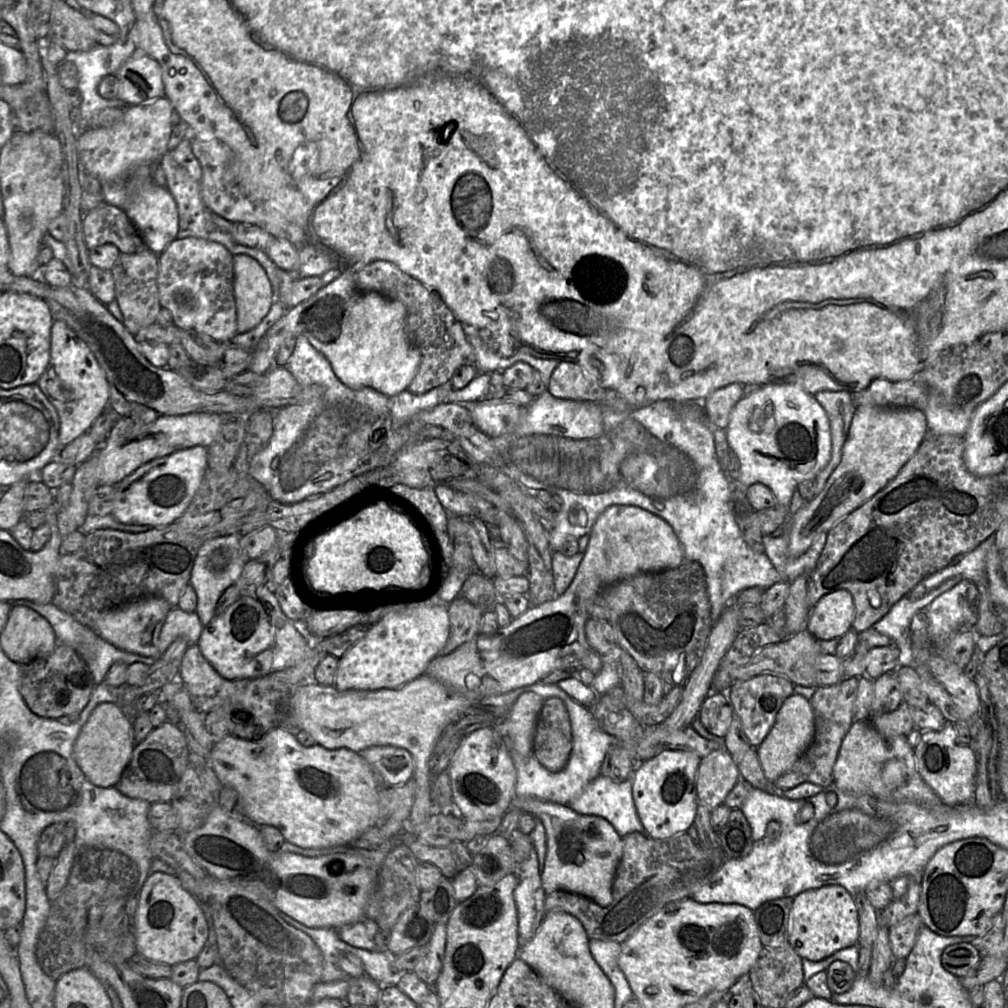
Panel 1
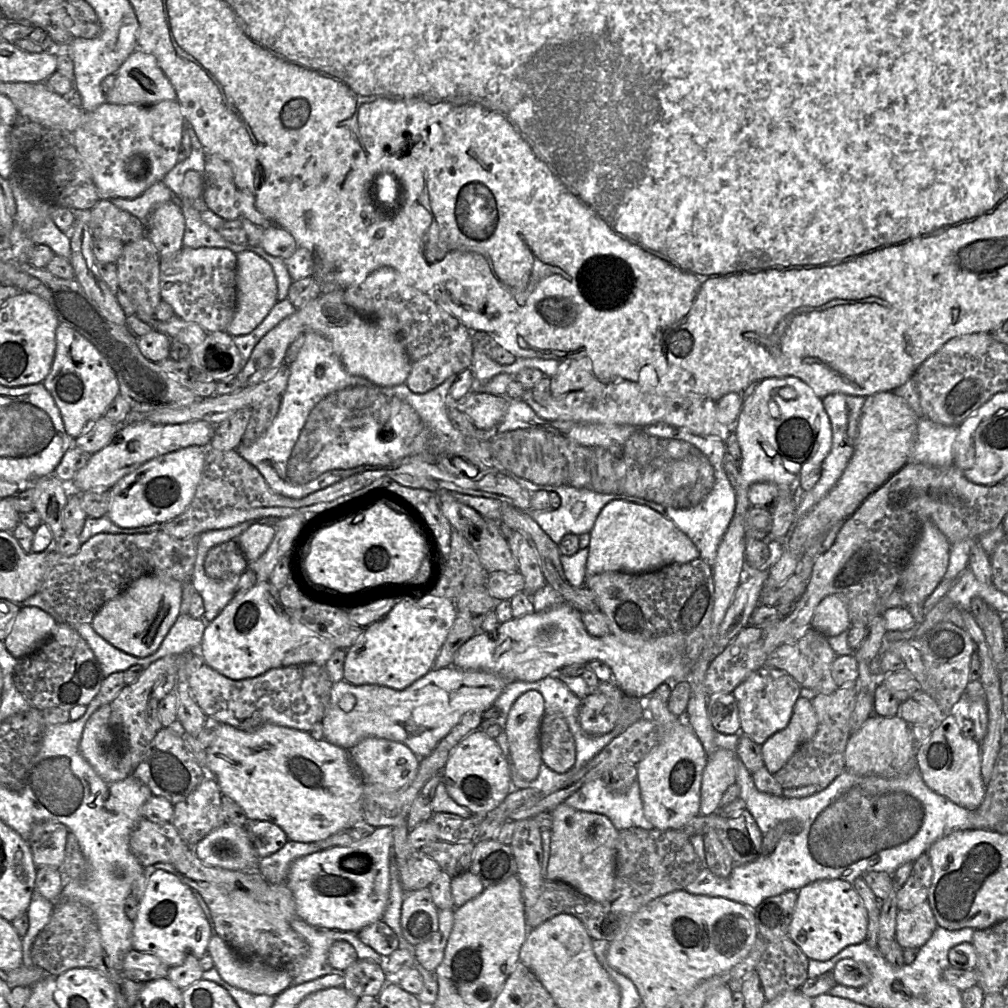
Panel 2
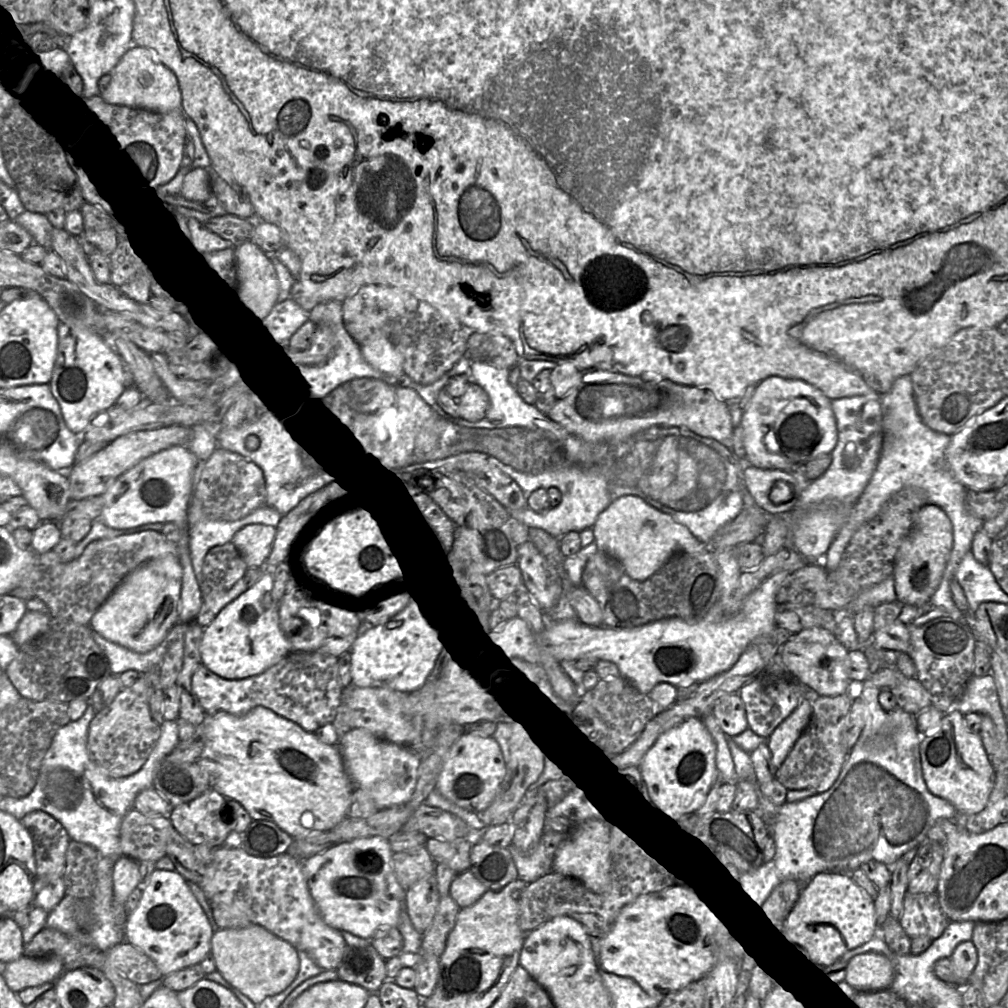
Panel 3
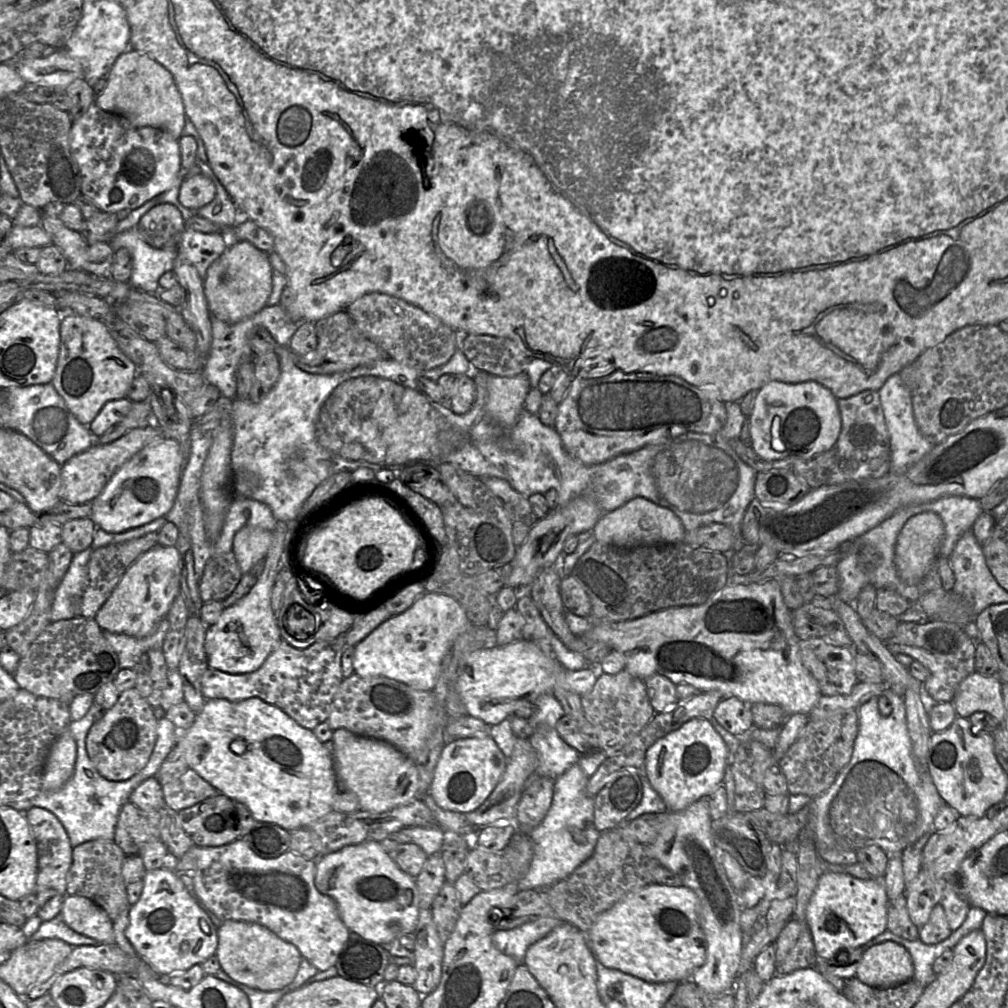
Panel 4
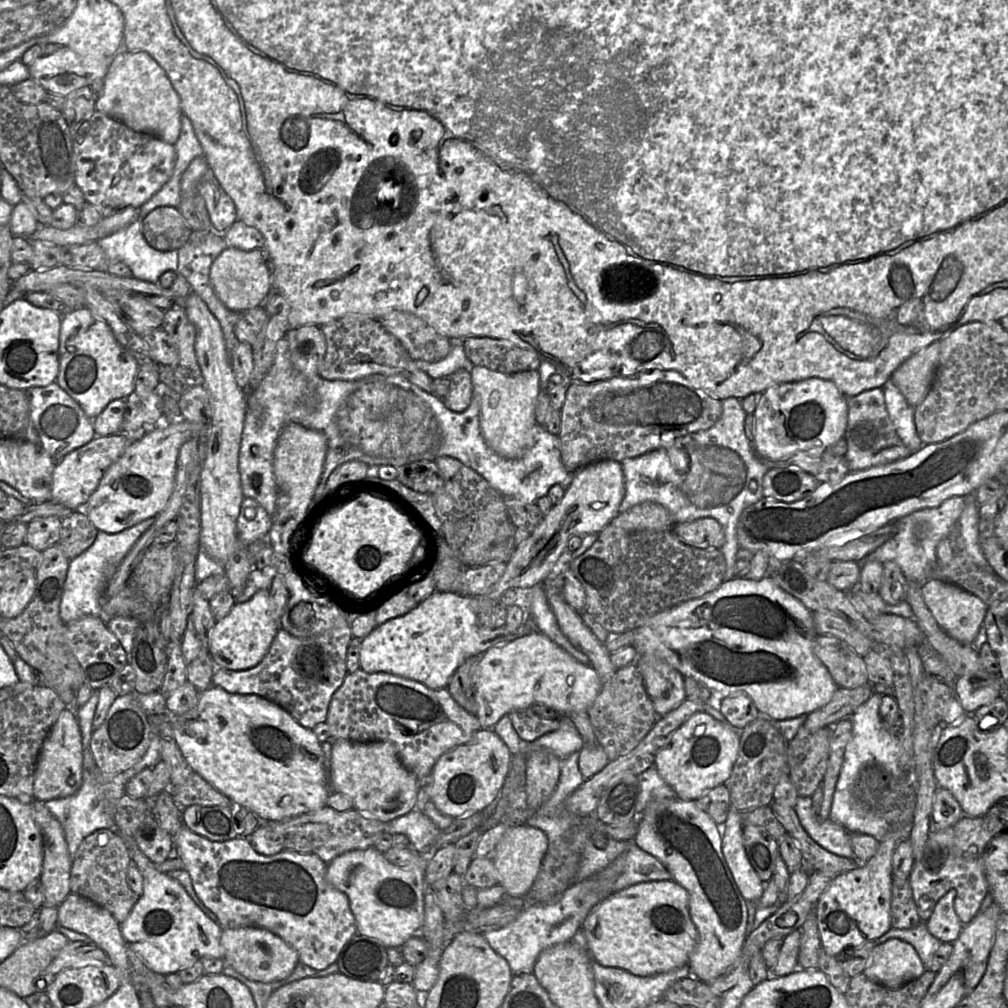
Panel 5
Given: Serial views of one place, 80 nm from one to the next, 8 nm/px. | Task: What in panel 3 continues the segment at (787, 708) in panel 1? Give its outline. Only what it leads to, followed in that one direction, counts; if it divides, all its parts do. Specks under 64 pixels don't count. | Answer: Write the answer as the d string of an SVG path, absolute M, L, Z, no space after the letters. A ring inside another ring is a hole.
M802 699L794 711L767 738L766 745L771 753L772 764L779 768L797 739L809 724L812 704Z

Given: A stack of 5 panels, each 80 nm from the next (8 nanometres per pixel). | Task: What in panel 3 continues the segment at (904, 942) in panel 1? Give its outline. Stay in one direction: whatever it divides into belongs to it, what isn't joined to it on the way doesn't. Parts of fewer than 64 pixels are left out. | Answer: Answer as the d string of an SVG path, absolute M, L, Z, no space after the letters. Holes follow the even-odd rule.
M936 892L907 893L899 921L911 939L925 936L932 940L939 938L950 923L941 910Z

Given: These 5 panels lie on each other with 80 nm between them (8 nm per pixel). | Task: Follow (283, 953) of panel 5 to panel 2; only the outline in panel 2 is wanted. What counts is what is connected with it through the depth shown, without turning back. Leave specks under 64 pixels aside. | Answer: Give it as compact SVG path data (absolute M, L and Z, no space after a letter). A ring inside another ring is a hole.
M212 934L208 944L208 951L213 958L214 967L222 979L230 985L249 993L277 996L292 983L292 977L286 969L275 967L260 959L246 957L246 955L238 953L217 934Z

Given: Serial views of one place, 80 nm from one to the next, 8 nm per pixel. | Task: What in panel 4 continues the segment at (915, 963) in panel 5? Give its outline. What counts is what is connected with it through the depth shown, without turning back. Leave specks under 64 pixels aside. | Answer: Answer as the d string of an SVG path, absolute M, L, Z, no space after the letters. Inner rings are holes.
M887 941L865 951L855 977L875 988L892 988L913 978L914 966L909 951Z

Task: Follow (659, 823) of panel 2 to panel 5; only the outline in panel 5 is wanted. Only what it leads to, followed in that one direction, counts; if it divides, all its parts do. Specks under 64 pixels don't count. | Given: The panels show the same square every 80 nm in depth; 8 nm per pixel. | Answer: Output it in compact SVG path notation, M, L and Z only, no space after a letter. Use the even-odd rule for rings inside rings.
M705 711L689 717L657 751L654 767L682 800L697 800L712 788L725 783L737 758L740 731L728 722L719 722Z

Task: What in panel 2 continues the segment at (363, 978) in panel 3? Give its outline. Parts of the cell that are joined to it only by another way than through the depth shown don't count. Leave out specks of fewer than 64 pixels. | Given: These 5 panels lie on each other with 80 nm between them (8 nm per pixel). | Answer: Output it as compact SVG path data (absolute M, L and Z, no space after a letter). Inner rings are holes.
M358 959L342 974L343 987L358 999L377 997L386 985L386 974L382 966L371 960Z

